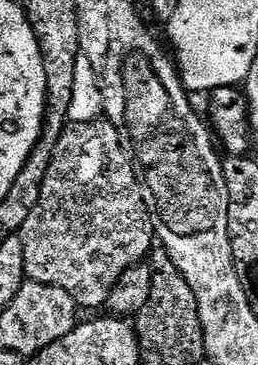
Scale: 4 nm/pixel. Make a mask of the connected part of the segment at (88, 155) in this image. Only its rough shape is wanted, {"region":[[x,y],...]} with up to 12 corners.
{"region":[[64,125],[26,280],[106,306],[152,252],[119,131]]}

